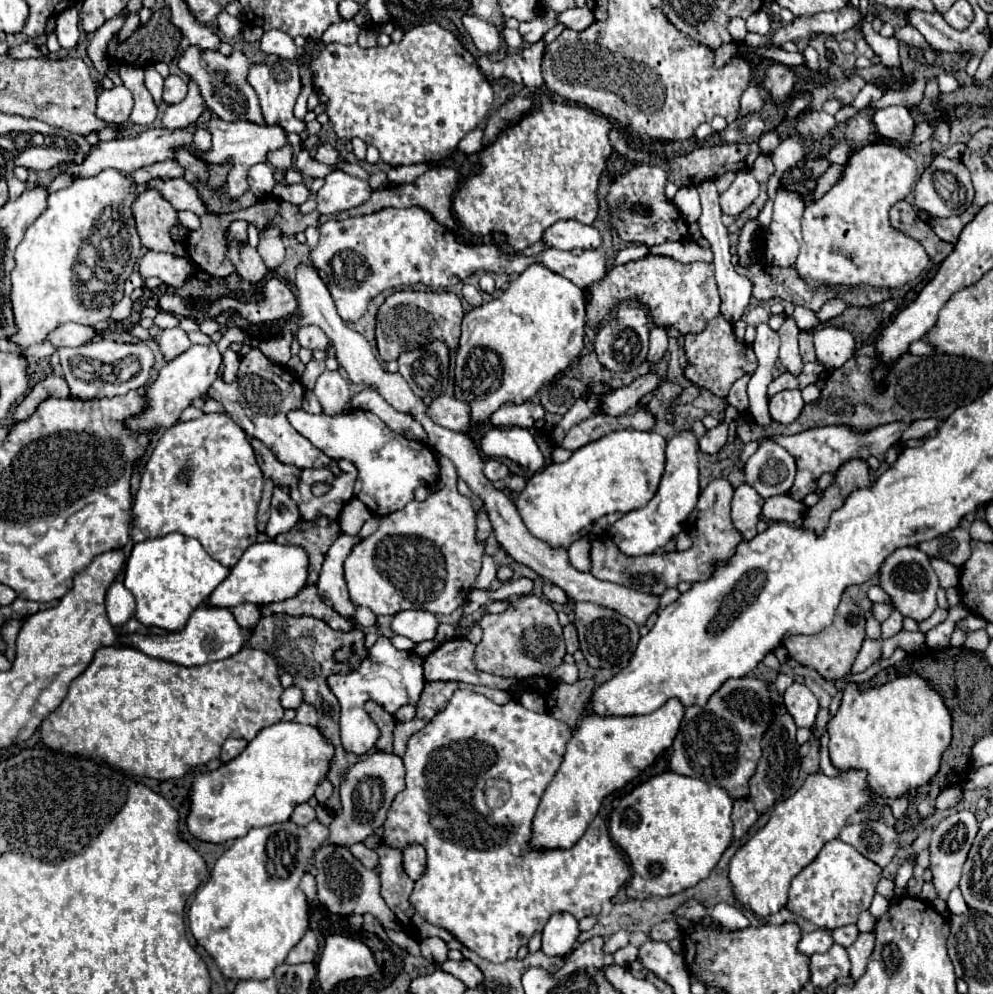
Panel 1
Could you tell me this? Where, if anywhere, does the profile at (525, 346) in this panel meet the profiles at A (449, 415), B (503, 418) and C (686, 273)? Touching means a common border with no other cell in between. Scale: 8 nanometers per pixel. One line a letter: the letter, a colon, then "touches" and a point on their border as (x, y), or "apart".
A: touches (464, 402)
B: touches (506, 403)
C: touches (585, 307)

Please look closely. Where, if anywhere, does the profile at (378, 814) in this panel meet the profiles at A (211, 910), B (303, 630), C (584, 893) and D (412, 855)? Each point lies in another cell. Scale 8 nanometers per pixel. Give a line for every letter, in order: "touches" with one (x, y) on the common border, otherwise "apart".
A: touches (329, 833)
B: touches (340, 787)
C: touches (399, 792)
D: apart

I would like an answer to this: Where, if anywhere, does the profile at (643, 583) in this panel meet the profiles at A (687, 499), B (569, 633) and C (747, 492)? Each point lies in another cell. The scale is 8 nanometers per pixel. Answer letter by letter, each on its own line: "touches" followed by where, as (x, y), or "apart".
A: touches (627, 554)
B: apart
C: touches (731, 518)

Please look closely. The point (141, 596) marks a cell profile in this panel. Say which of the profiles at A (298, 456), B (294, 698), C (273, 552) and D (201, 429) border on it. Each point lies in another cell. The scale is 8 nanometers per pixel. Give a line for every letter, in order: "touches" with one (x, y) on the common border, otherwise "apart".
A: apart
B: apart
C: touches (217, 586)
D: touches (192, 538)

